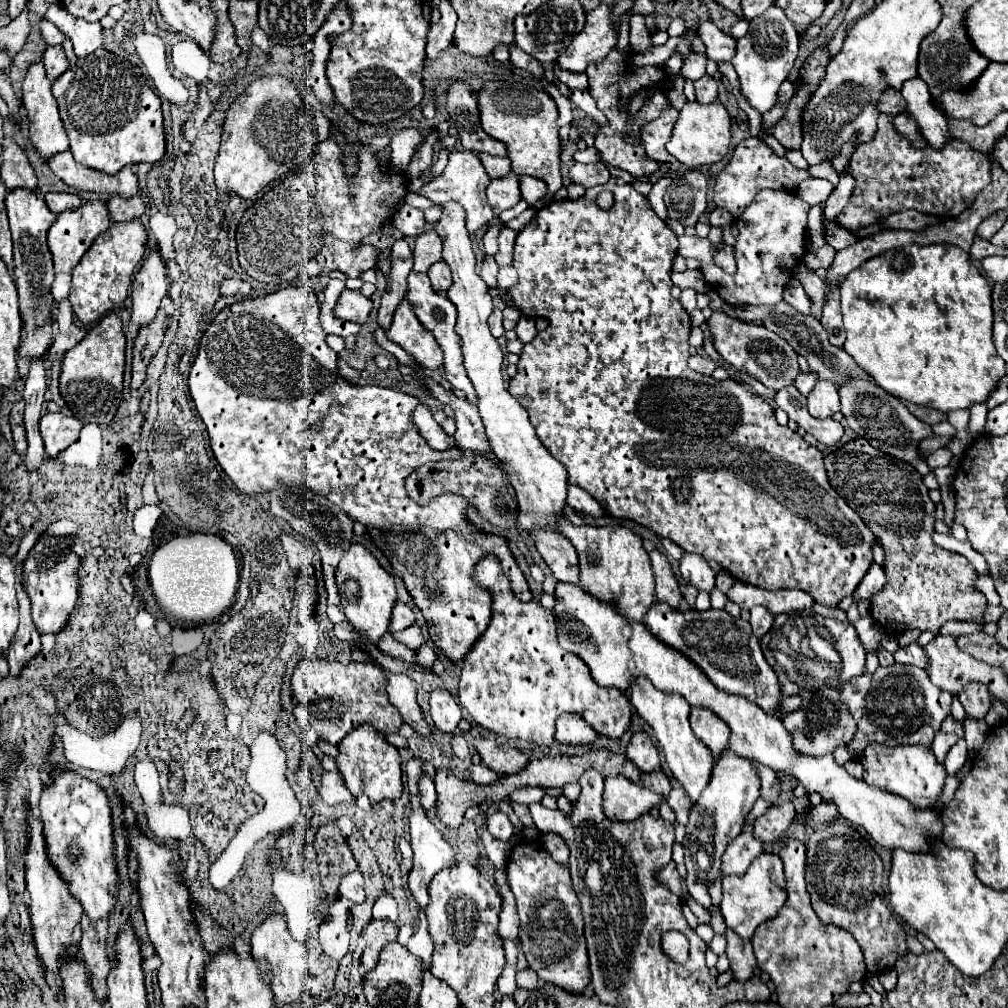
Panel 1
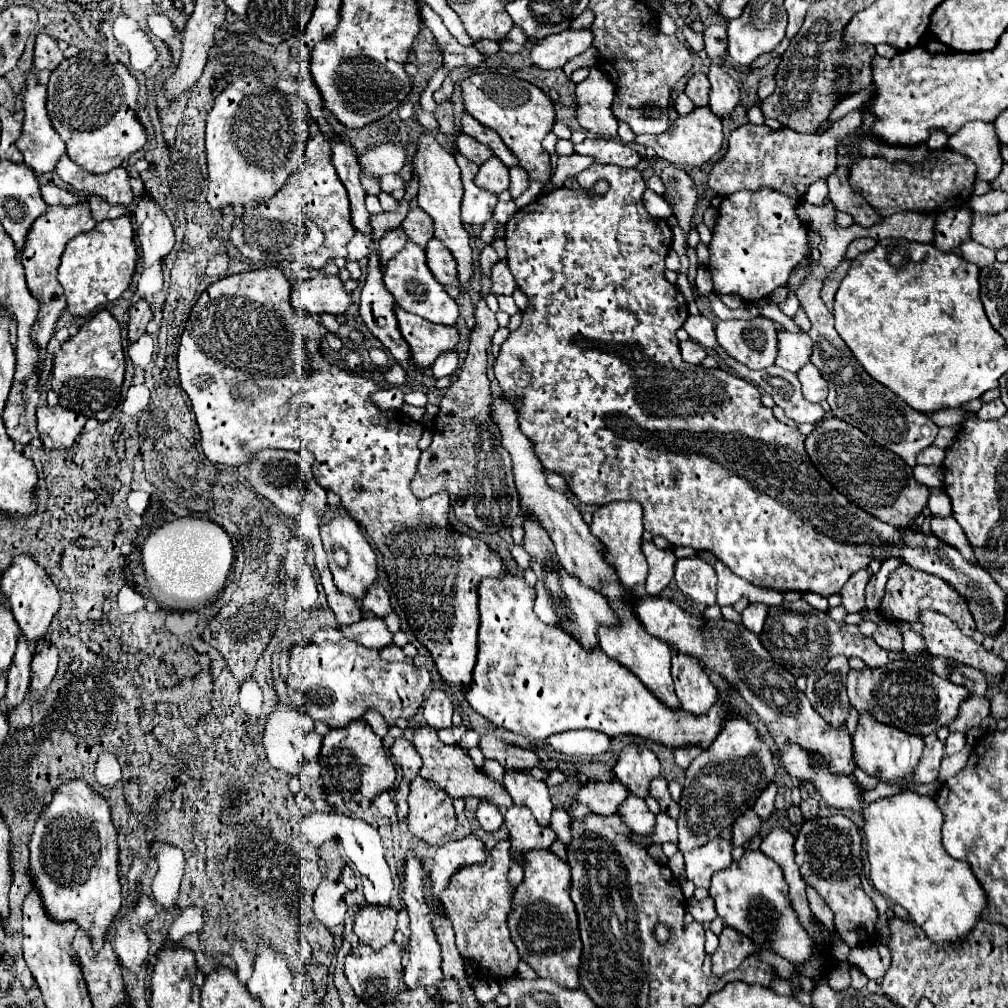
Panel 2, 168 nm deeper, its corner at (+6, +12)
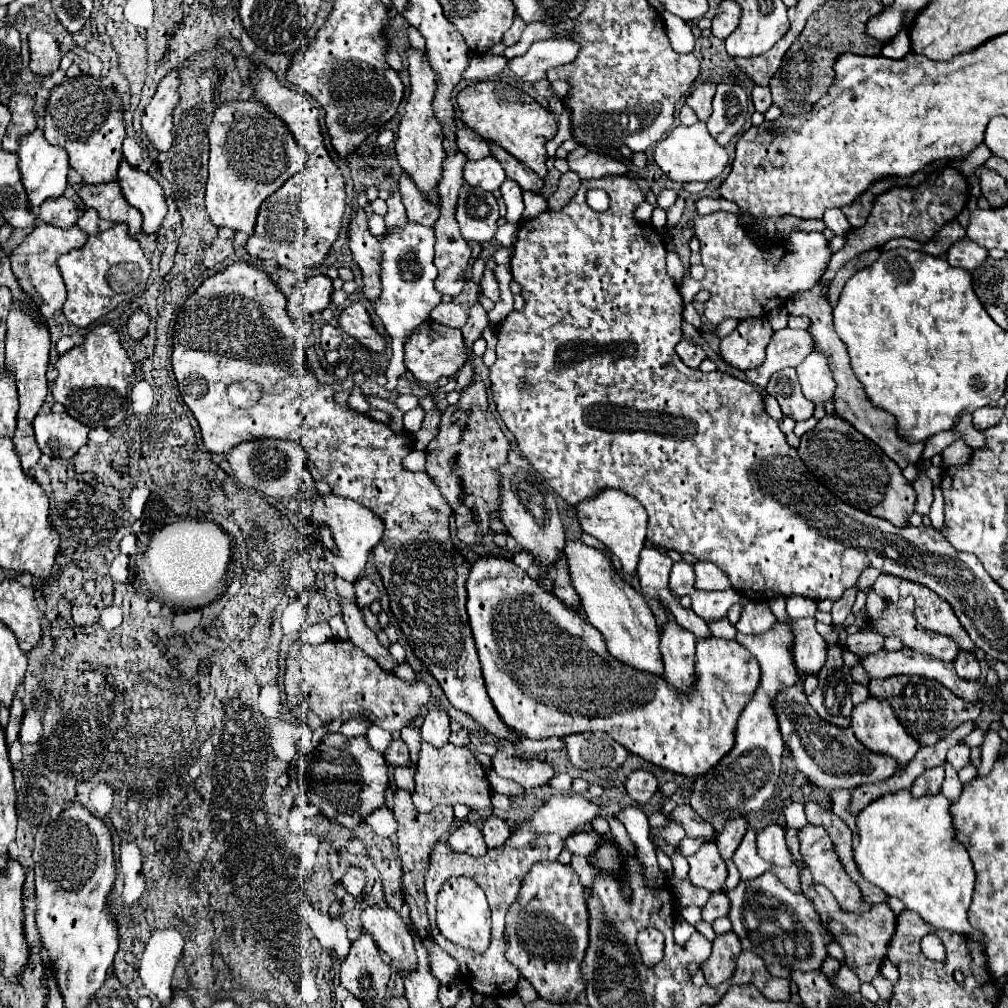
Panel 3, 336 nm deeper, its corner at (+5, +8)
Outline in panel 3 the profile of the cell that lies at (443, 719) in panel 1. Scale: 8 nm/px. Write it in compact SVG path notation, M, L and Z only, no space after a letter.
M439 708L429 710L421 726L421 738L433 748L443 748L449 742L449 734L449 716Z

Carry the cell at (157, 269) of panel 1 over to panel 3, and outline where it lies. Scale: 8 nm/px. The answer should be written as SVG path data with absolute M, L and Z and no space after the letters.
M121 160L119 164L117 182L121 186L125 200L141 212L143 232L157 234L161 228L161 220L167 214L165 196L159 182L153 180L149 174L141 172L139 168L129 166L127 160Z

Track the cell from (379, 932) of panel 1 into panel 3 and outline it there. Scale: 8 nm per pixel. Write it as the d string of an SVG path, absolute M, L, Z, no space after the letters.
M367 906L361 914L363 930L373 936L377 946L391 958L401 960L401 974L417 966L415 942L405 920L389 906Z

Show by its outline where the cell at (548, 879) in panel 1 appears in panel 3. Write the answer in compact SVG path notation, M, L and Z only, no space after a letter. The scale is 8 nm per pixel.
M539 862L529 870L525 880L521 882L519 898L511 904L507 912L505 940L507 940L505 958L523 974L525 980L531 982L531 986L537 990L537 994L543 1000L555 1004L577 1002L577 996L585 990L581 962L589 946L589 914L587 914L585 888L581 886L579 876L571 866L559 862Z

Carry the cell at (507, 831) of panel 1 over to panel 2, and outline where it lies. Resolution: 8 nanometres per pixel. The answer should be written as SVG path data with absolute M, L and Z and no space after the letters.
M480 802L476 818L486 832L494 832L504 824L504 814L500 812L500 808L494 804L488 804L488 802Z

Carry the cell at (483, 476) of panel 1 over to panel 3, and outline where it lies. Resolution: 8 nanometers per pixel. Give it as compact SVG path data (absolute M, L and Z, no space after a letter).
M479 376L461 392L457 406L443 412L439 434L427 446L427 472L437 480L441 494L447 498L457 520L457 538L475 546L489 532L489 516L497 514L497 468L507 460L509 440L491 416L485 384Z

